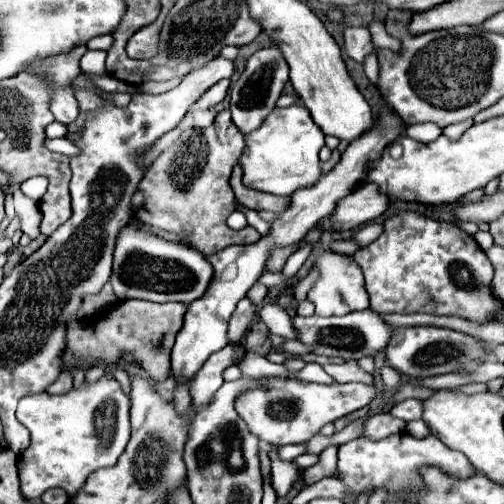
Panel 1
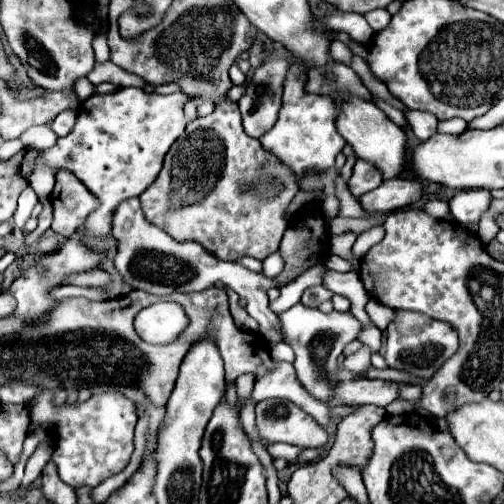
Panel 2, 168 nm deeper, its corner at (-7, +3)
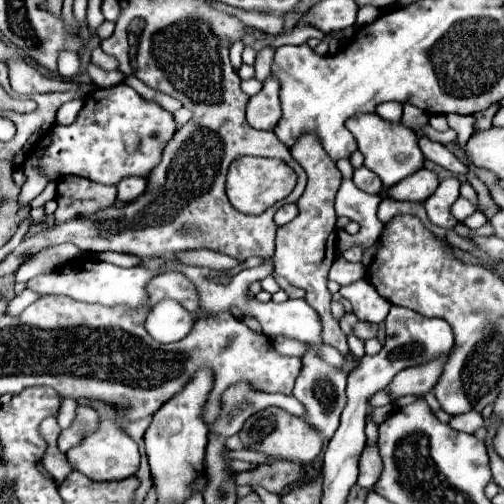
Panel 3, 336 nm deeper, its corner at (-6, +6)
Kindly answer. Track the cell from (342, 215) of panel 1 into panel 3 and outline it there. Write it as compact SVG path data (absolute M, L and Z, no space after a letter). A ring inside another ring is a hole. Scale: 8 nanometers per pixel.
M420 169L418 173L412 173L404 181L398 181L398 185L386 187L382 193L396 201L424 201L436 191L436 187L438 187L436 173Z

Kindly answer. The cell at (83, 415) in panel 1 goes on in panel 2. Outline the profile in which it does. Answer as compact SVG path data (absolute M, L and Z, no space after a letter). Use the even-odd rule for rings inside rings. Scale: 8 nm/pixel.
M41 392L31 404L33 422L55 422L55 452L53 462L59 468L59 476L73 488L99 486L109 476L119 474L133 454L133 432L137 424L137 412L131 400L119 392L107 392L91 396L87 402L53 404L53 392Z

